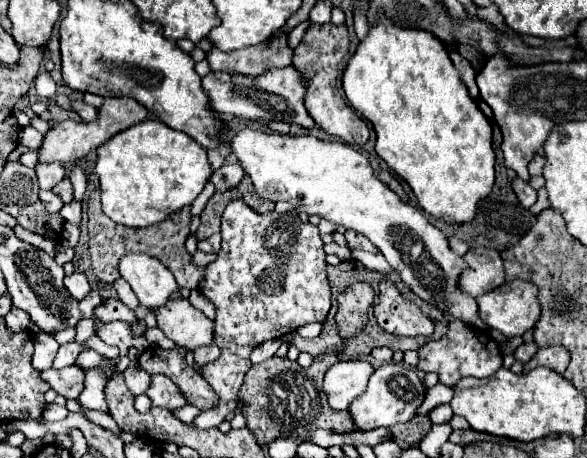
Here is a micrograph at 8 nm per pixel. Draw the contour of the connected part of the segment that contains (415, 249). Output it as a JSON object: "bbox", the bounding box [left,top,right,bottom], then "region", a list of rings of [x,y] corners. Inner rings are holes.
{"bbox":[230,128,488,330],"region":[[[254,128],[238,130],[230,142],[230,150],[238,158],[244,172],[252,178],[252,184],[258,196],[272,202],[280,202],[280,200],[290,202],[294,210],[302,210],[308,216],[318,214],[320,218],[326,218],[336,226],[352,228],[364,234],[386,256],[386,260],[392,264],[392,268],[400,274],[404,284],[410,286],[414,294],[418,294],[426,302],[434,302],[436,308],[446,310],[450,316],[460,318],[462,322],[468,322],[482,330],[488,328],[478,318],[476,300],[458,290],[456,280],[464,270],[466,262],[450,250],[446,236],[434,224],[430,224],[428,218],[418,208],[402,202],[386,184],[382,184],[374,176],[374,170],[362,152],[354,150],[350,144],[344,144],[344,142],[326,142],[316,136],[274,134],[274,132],[254,130]]]}

